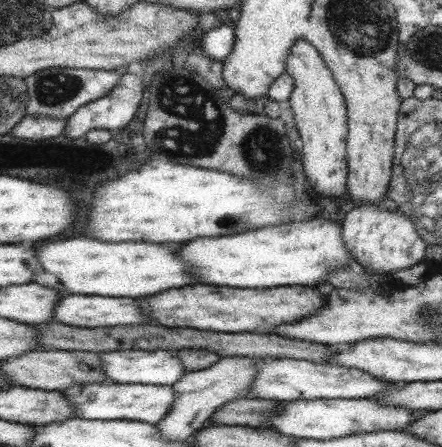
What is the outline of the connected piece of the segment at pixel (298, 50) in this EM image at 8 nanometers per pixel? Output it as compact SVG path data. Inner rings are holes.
M304 39L296 40L289 47L288 54L285 55L285 73L291 77L293 81L293 90L289 96L289 106L294 114L294 126L301 138L301 164L303 164L303 172L307 176L307 184L316 194L327 197L329 199L337 198L346 192L347 187L347 106L343 101L343 96L340 94L340 88L337 88L335 78L332 77L332 72L324 64L324 59Z

